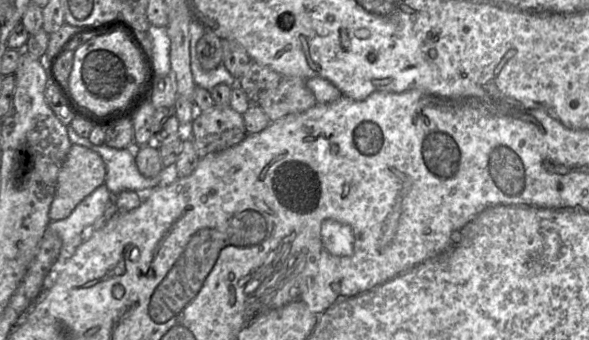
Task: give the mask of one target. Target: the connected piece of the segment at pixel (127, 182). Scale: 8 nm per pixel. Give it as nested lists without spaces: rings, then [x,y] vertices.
[[[105,144],[87,147],[97,152],[103,159],[106,167],[104,184],[110,193],[119,194],[125,190],[150,193],[159,183],[160,177],[147,178],[141,175],[135,162],[133,150],[115,149]]]

